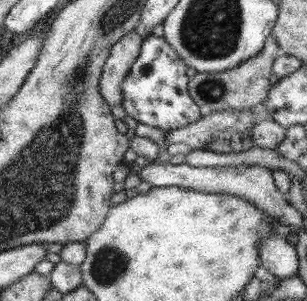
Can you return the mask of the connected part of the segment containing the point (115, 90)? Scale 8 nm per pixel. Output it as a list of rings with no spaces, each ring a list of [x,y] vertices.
[[[138,30],[128,31],[112,47],[110,56],[106,59],[99,81],[99,92],[111,106],[122,106],[122,83],[128,77],[130,69],[140,56],[144,37]]]

